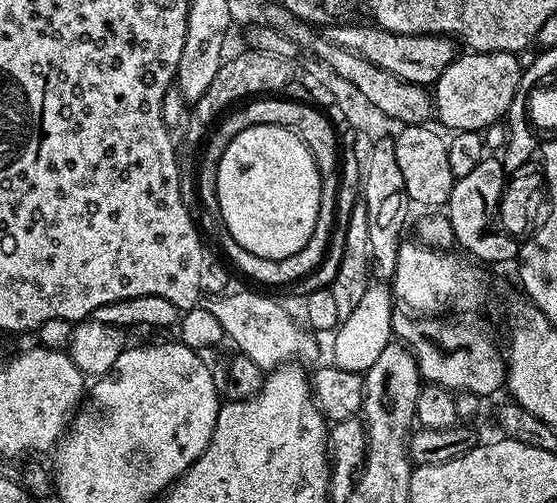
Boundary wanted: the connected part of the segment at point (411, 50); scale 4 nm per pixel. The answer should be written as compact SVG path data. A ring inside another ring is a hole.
M341 23L338 27L333 26L326 26L323 31L325 38L332 43L343 49L351 49L367 61L379 65L379 69L387 69L387 73L424 88L436 84L443 69L447 69L447 65L451 65L459 54L458 44L448 35L400 35L365 23Z

